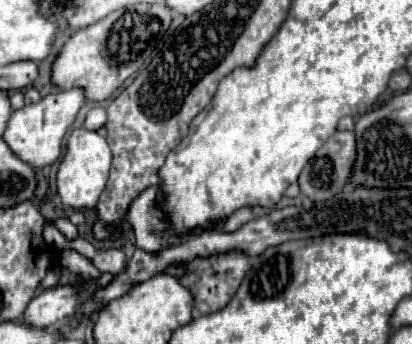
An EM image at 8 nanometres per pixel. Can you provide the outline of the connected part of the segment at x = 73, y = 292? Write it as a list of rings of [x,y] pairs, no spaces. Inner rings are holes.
[[[57,284],[35,296],[27,310],[25,322],[35,328],[51,328],[71,318],[79,308],[79,290],[71,284]]]

